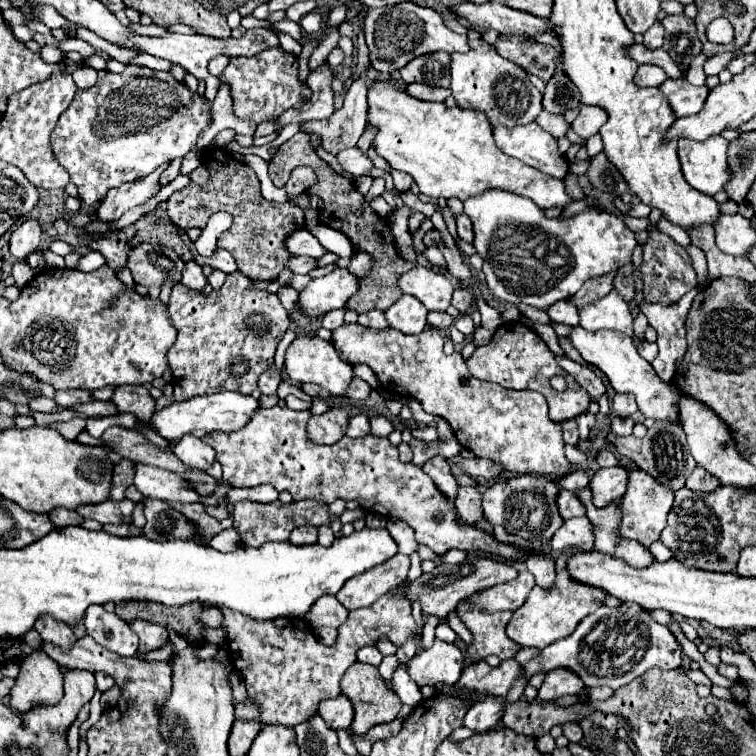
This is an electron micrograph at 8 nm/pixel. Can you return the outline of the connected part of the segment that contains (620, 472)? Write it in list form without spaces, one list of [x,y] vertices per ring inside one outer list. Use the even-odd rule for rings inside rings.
[[[615,466],[615,468],[599,468],[589,482],[593,490],[593,502],[595,506],[607,506],[621,498],[627,490],[629,470],[627,466]]]

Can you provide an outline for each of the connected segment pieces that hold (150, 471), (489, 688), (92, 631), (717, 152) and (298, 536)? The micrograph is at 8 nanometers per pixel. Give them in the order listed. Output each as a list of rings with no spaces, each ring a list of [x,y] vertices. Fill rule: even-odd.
[[[137,464],[133,484],[145,498],[157,498],[171,504],[189,504],[199,500],[197,492],[191,488],[187,480],[155,466]]]
[[[515,658],[503,660],[497,668],[481,660],[481,662],[473,662],[463,668],[457,688],[461,692],[507,696],[509,688],[513,688],[513,680],[517,680],[517,676],[521,674],[523,674],[523,666]]]
[[[103,606],[87,608],[85,628],[87,628],[87,634],[103,648],[119,656],[135,656],[139,638],[129,628],[129,624],[121,620],[115,612],[107,612],[103,610]]]
[[[711,136],[705,142],[679,140],[679,160],[685,180],[699,192],[715,196],[721,192],[733,172],[727,162],[729,140],[723,136]]]
[[[299,526],[289,536],[291,544],[315,544],[317,542],[317,528],[315,526]]]

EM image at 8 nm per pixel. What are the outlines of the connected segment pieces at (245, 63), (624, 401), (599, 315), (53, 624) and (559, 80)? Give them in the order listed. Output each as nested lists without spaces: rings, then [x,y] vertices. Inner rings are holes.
[[[281,46],[269,48],[255,56],[237,56],[231,58],[229,66],[221,74],[221,82],[229,82],[233,96],[235,116],[241,120],[265,122],[279,118],[285,110],[295,104],[303,104],[311,98],[311,88],[307,82],[299,80],[299,62],[297,56],[285,52]]]
[[[615,394],[613,398],[613,412],[621,418],[629,418],[637,414],[637,402],[631,394]]]
[[[611,290],[605,298],[579,310],[579,316],[581,316],[579,326],[583,326],[589,332],[615,330],[615,332],[623,332],[627,336],[635,334],[629,304],[617,294],[617,290]]]
[[[41,616],[35,624],[35,630],[41,634],[43,642],[49,644],[57,644],[59,648],[73,648],[73,644],[77,642],[77,636],[73,634],[73,628],[61,620],[55,620],[51,616]]]
[[[555,72],[555,76],[547,82],[543,92],[543,108],[551,114],[565,114],[571,108],[581,106],[581,92],[577,86],[565,76],[565,72]]]

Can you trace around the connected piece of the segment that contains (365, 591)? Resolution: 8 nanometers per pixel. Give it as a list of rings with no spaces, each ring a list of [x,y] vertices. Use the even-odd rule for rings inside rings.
[[[397,554],[385,564],[379,564],[377,568],[371,568],[369,572],[355,576],[337,592],[337,600],[347,610],[357,610],[371,606],[377,598],[387,594],[389,590],[401,586],[407,580],[409,572],[409,556]]]

